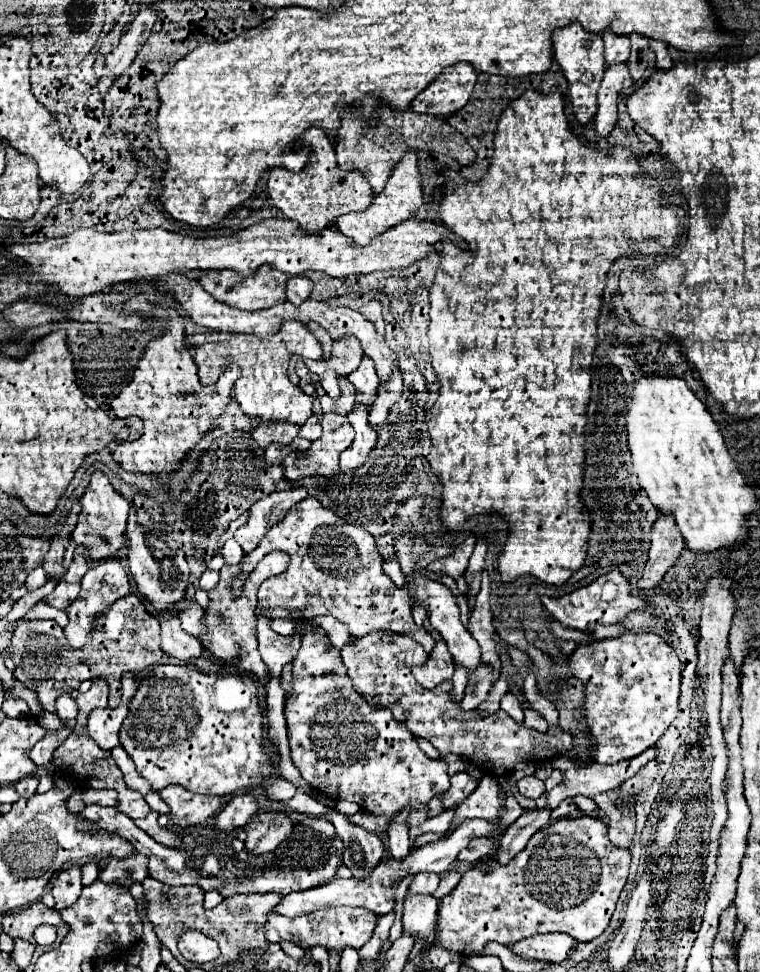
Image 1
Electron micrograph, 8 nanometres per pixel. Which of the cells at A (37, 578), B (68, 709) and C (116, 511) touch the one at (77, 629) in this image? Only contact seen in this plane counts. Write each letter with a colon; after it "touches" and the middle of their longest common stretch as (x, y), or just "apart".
A: apart
B: apart
C: touches (103, 559)

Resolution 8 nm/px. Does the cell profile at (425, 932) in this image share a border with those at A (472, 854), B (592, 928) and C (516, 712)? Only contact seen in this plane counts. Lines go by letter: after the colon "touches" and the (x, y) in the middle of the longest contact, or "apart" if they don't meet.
A: apart
B: touches (435, 918)
C: apart

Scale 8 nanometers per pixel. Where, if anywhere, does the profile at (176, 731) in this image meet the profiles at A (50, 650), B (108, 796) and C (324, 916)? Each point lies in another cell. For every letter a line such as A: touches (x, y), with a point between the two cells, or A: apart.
A: touches (151, 667)
B: apart
C: apart

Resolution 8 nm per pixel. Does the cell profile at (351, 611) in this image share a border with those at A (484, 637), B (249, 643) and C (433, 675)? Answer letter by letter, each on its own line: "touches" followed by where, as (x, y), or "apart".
A: touches (476, 642)
B: touches (269, 576)
C: touches (450, 652)

